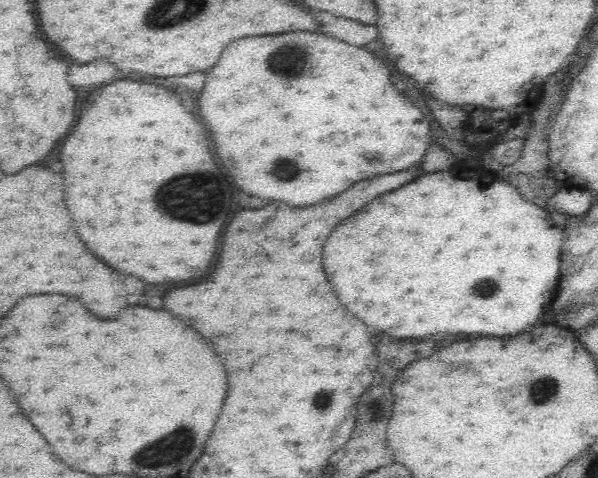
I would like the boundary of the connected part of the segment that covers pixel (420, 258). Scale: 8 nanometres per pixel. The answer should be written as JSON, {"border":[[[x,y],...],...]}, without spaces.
{"border":[[[445,169],[433,174],[425,174],[399,190],[381,194],[365,206],[355,216],[347,218],[341,226],[337,226],[325,244],[325,274],[329,278],[329,284],[333,286],[337,298],[341,304],[349,308],[357,318],[361,318],[365,324],[379,328],[395,338],[423,338],[431,334],[481,334],[481,336],[511,336],[517,332],[527,331],[531,324],[537,324],[539,316],[548,310],[559,284],[560,267],[562,257],[563,235],[559,226],[555,225],[553,218],[543,208],[522,198],[518,189],[511,187],[505,180],[488,174],[477,176],[477,172],[471,172],[471,176],[463,178],[455,174],[453,170]]]}

